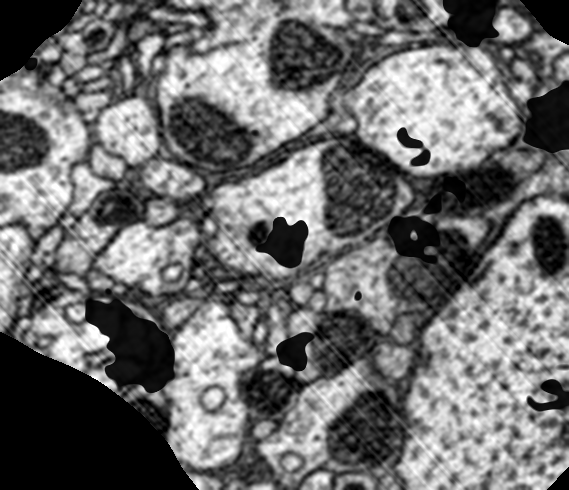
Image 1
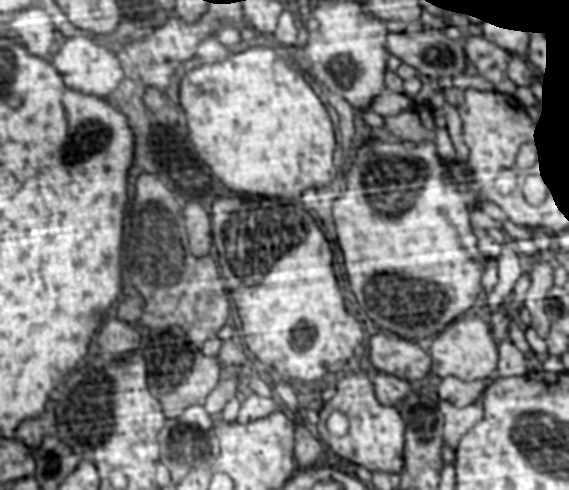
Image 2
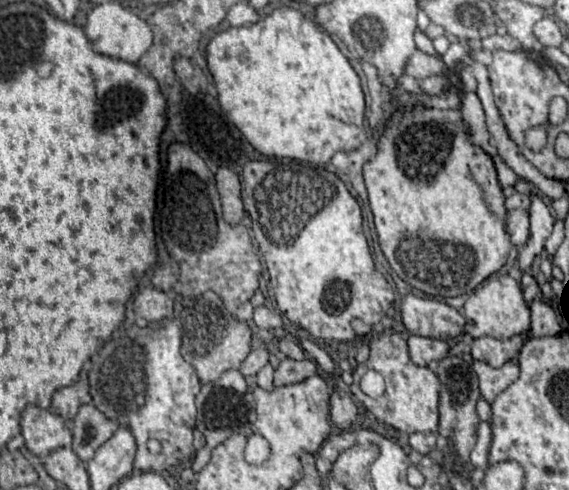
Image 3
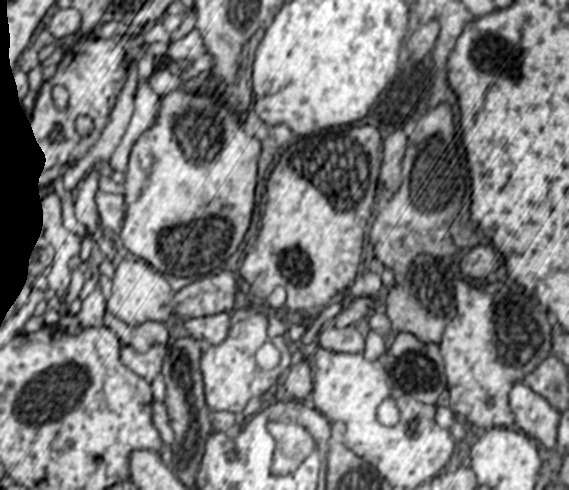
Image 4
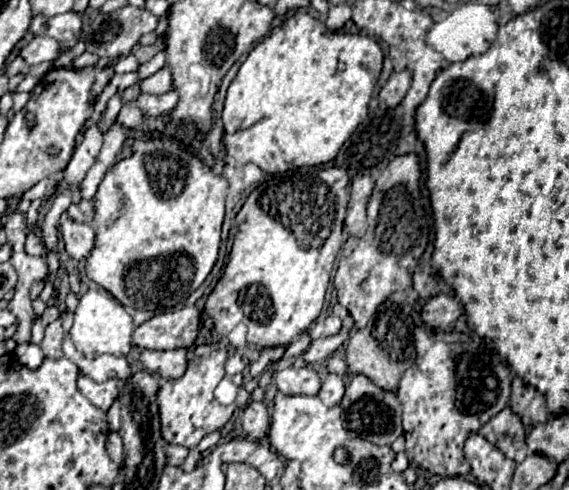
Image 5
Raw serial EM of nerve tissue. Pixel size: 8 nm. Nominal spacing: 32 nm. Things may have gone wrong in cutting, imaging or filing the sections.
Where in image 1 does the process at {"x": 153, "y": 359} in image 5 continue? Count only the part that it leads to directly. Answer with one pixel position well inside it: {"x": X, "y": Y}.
{"x": 160, "y": 211}

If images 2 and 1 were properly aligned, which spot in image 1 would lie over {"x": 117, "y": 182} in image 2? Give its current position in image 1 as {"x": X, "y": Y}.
{"x": 498, "y": 247}

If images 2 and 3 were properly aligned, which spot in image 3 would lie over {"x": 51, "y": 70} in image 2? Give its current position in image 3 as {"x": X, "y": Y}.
{"x": 78, "y": 37}

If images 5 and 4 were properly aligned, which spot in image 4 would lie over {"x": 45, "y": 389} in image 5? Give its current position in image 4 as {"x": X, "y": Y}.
{"x": 87, "y": 361}

